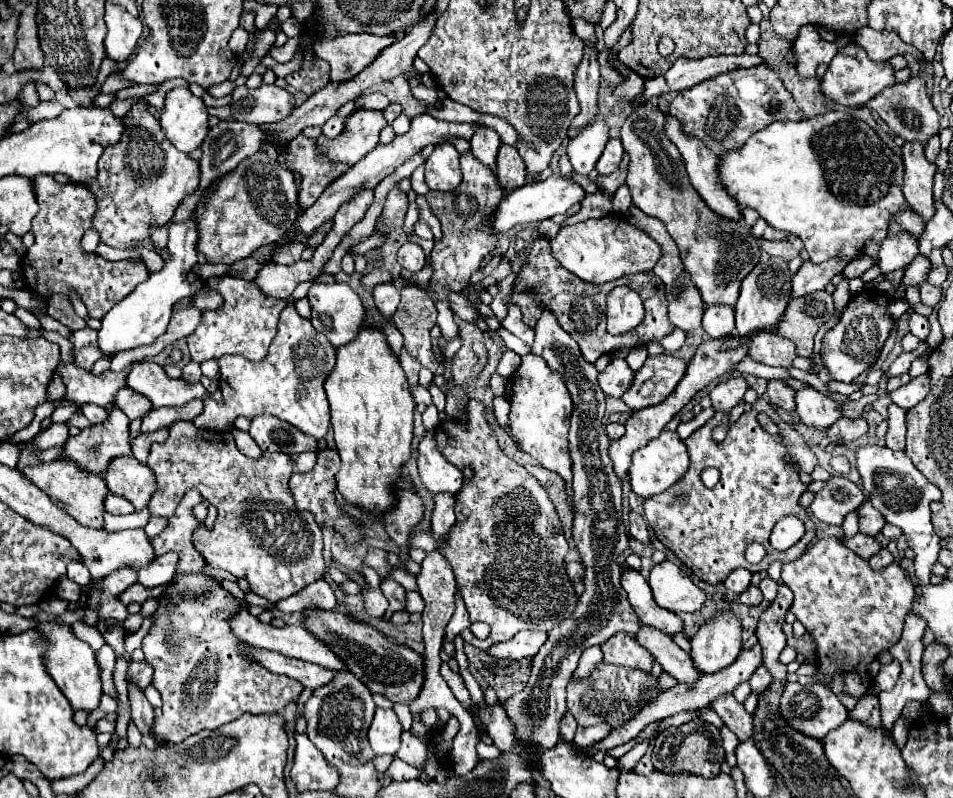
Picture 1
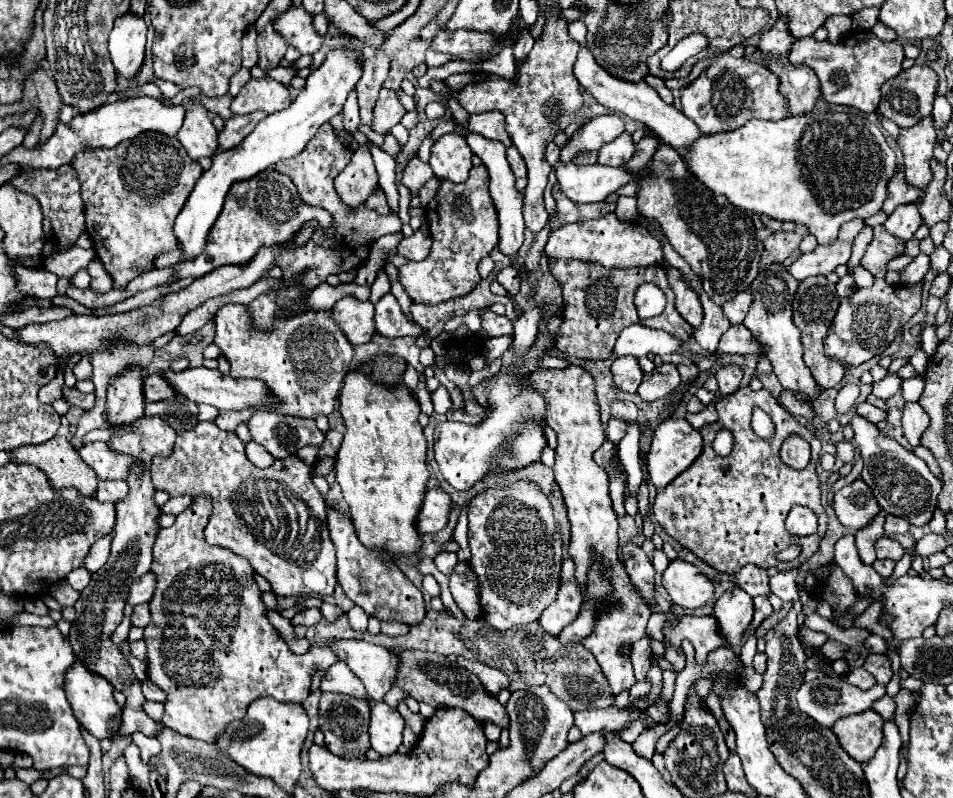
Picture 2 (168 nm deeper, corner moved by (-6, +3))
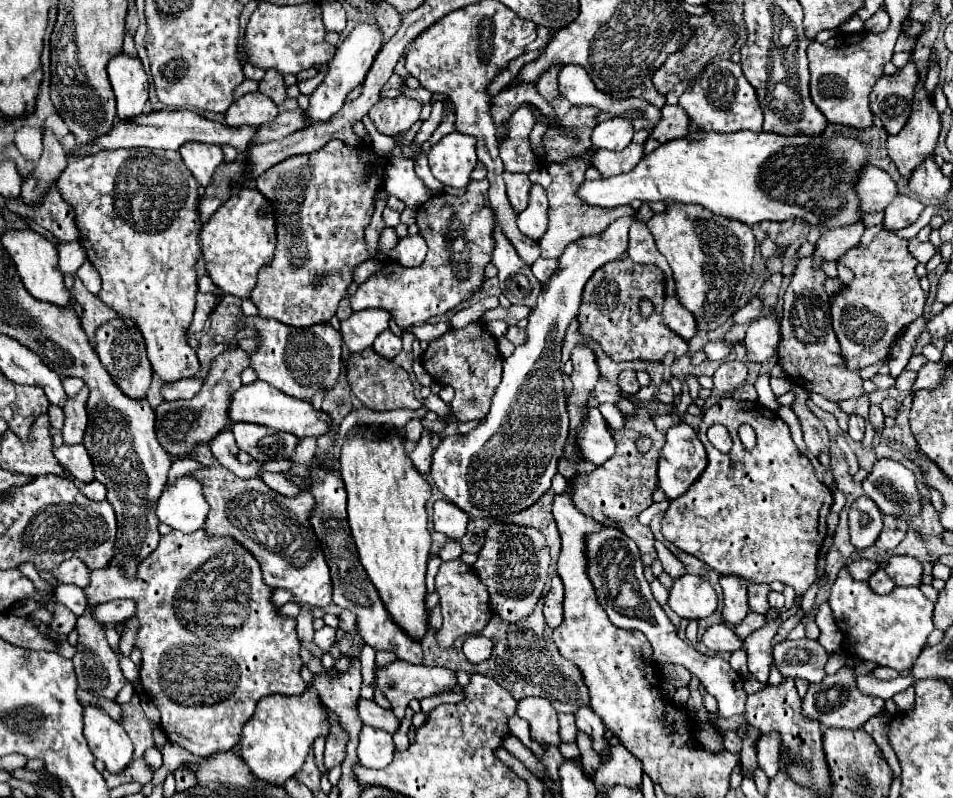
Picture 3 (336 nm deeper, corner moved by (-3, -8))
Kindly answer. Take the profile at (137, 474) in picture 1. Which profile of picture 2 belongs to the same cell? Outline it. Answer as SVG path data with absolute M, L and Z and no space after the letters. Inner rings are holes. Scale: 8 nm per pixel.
M95 441L85 443L79 449L81 459L97 473L99 479L125 479L131 467L131 459L127 455L113 453L107 443Z

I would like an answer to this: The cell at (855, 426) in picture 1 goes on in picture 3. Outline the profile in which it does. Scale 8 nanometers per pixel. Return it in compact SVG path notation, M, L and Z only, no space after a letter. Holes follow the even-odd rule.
M870 406L868 422L870 422L870 424L876 428L876 430L882 430L882 428L884 428L884 414L882 414L880 406Z

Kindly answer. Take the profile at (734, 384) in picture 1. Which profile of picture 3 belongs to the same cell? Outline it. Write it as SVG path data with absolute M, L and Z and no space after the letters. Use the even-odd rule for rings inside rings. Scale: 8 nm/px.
M728 360L724 362L716 374L714 374L714 388L720 392L720 394L732 394L734 390L738 390L744 380L746 380L746 366L738 360Z

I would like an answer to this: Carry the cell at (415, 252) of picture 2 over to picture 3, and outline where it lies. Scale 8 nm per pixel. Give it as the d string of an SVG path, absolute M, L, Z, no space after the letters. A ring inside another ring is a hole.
M422 236L400 238L396 248L390 252L390 258L402 266L420 266L426 258L426 240Z

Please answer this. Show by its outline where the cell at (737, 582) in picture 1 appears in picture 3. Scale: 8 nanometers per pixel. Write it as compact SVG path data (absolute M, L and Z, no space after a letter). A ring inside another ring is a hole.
M750 584L748 586L748 604L752 612L760 612L766 614L768 612L768 592L770 586L768 584Z

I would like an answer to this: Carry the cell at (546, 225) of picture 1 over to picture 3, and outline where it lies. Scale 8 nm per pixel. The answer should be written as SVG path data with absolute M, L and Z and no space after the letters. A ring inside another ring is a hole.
M610 118L600 122L592 132L592 146L596 150L622 150L634 136L632 122L626 118Z

